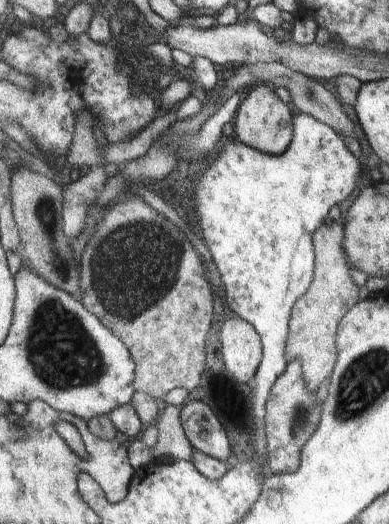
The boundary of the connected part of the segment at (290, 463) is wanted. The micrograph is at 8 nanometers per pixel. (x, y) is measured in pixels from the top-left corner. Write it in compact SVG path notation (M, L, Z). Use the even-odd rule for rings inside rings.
M296 359L289 363L287 371L276 383L268 405L267 433L269 442L269 472L272 474L297 473L303 466L303 450L308 441L323 423L324 403L318 402L305 377L303 360Z

